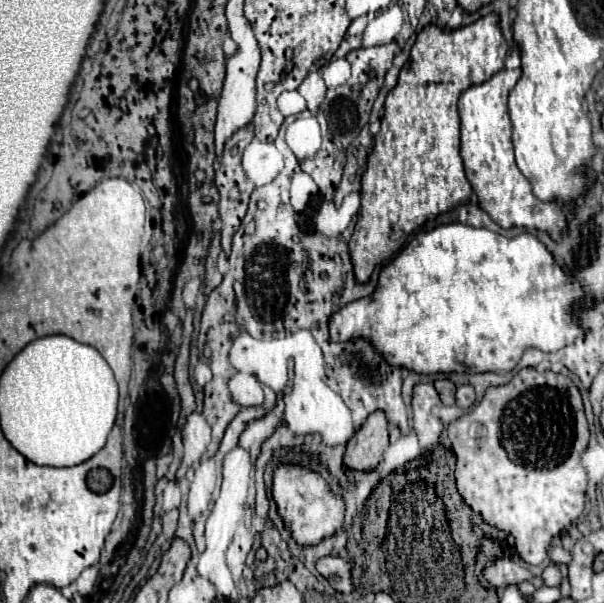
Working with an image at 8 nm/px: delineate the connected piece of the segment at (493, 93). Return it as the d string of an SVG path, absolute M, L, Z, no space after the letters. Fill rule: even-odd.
M521 69L513 71L499 71L495 73L489 81L481 85L471 85L461 97L459 97L459 117L461 117L461 157L465 163L465 173L467 179L473 187L473 191L479 197L479 207L489 213L489 217L501 225L503 229L509 227L525 227L525 229L541 229L549 233L555 241L561 237L561 223L565 221L565 213L557 201L541 201L533 195L529 179L519 171L515 165L515 155L513 155L513 141L511 141L511 121L507 113L507 95L515 87L517 79L521 77Z

